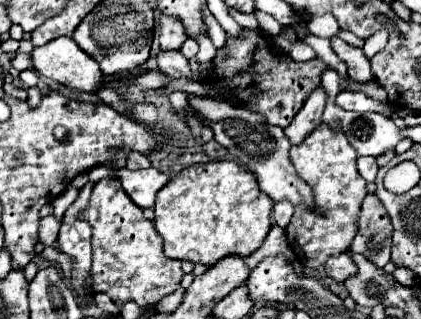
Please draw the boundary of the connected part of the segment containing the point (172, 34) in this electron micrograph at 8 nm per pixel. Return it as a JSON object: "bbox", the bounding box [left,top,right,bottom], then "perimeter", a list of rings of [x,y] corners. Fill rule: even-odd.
{"bbox":[159,17,187,51],"perimeter":[[[163,17],[159,19],[159,31],[161,31],[161,49],[175,49],[179,51],[181,45],[185,43],[187,35],[183,33],[183,25],[179,25],[179,21],[175,21],[175,17]]]}

